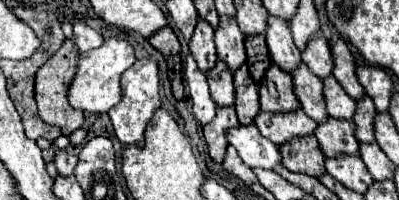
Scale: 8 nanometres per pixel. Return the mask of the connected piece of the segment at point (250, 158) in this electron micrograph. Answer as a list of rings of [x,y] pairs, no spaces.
[[[239,124],[235,128],[229,128],[225,136],[227,136],[229,144],[237,148],[241,160],[249,168],[271,170],[275,164],[281,162],[279,148],[275,144],[271,144],[265,136],[261,136],[261,132],[255,128],[255,124],[249,124],[249,126]]]

